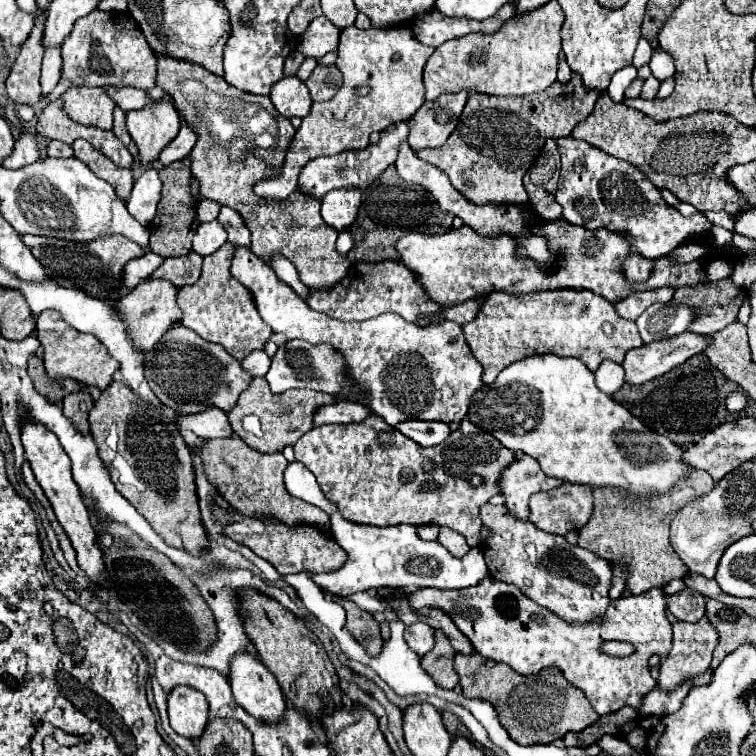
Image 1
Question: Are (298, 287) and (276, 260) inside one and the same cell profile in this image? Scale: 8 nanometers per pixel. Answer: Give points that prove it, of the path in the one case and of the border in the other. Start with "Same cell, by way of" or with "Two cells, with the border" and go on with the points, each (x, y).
Same cell, by way of (289, 274)

